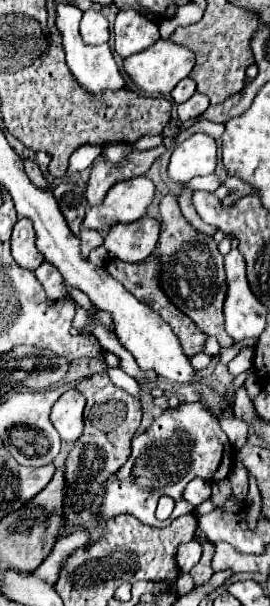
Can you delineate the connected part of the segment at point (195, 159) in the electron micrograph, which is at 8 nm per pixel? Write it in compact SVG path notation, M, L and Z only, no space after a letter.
M195 133L173 149L167 173L175 183L187 183L197 175L211 175L217 163L217 145L211 137Z

